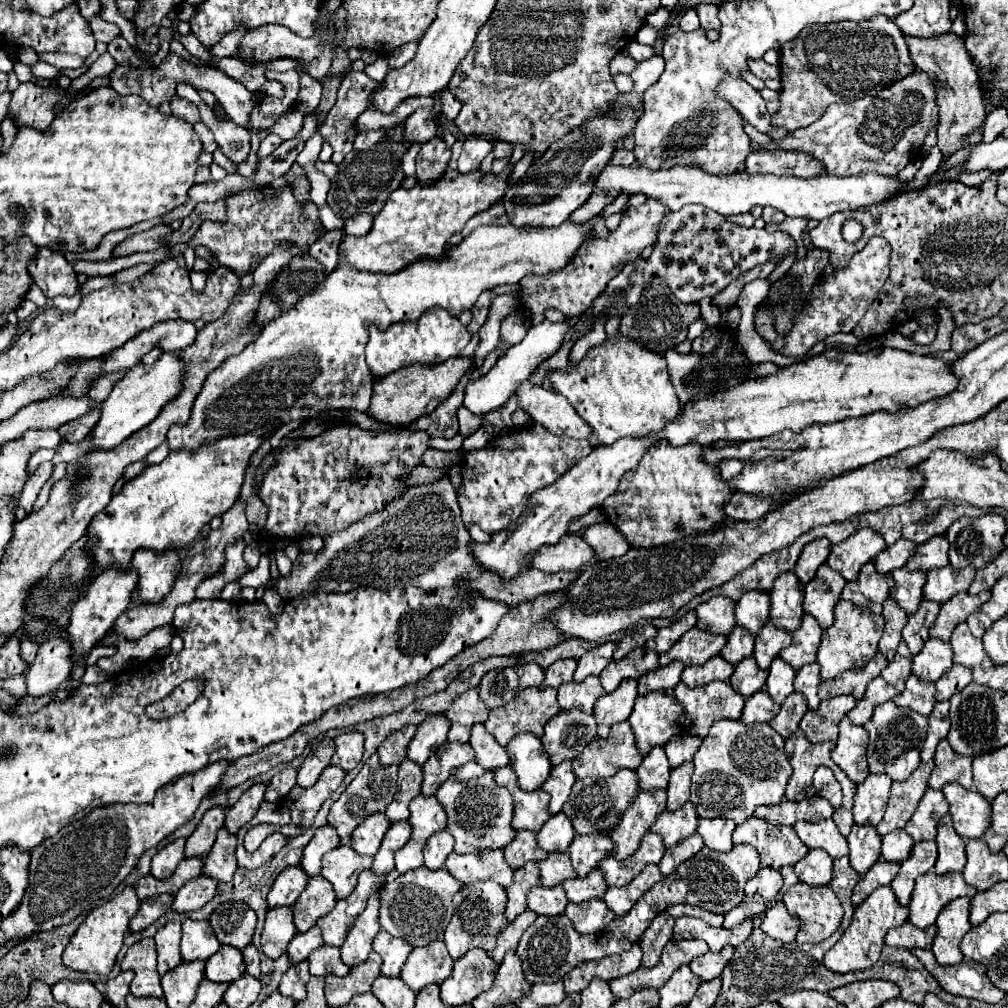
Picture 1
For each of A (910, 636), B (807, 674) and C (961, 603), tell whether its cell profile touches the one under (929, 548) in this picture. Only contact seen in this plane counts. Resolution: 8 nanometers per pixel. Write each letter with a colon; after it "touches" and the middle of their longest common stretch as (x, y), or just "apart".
A: apart
B: apart
C: apart

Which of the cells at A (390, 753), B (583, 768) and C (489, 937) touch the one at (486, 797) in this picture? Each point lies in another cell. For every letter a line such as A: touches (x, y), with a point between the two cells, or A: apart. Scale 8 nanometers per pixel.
A: apart
B: apart
C: apart

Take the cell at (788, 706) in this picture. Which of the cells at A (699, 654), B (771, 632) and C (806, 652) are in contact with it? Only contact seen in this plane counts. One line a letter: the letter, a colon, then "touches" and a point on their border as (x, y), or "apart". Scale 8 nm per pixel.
A: apart
B: apart
C: apart

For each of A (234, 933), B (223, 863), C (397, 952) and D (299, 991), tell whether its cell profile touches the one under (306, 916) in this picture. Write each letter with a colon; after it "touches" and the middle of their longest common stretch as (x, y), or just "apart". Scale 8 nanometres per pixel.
A: apart
B: apart
C: apart
D: apart

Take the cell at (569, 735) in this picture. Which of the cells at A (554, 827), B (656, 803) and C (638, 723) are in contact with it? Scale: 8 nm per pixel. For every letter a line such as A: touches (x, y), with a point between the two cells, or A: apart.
A: apart
B: apart
C: apart

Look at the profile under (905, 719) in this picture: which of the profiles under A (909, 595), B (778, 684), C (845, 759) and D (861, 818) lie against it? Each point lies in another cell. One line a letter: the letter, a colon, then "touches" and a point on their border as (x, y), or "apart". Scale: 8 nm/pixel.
A: apart
B: apart
C: touches (866, 748)
D: touches (883, 773)

